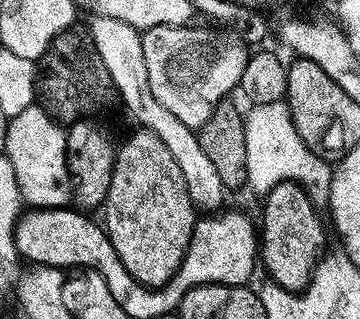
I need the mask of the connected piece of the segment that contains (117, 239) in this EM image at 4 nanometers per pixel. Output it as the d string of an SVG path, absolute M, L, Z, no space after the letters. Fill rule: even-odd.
M135 129L123 144L118 144L109 193L101 206L101 213L103 213L102 226L107 236L111 238L113 249L117 249L117 257L121 257L121 265L125 265L125 269L129 269L129 273L141 285L164 287L173 277L173 273L177 273L189 249L197 208L189 197L187 182L185 177L181 177L181 169L173 153L169 153L165 141L161 141L157 133L146 129Z

